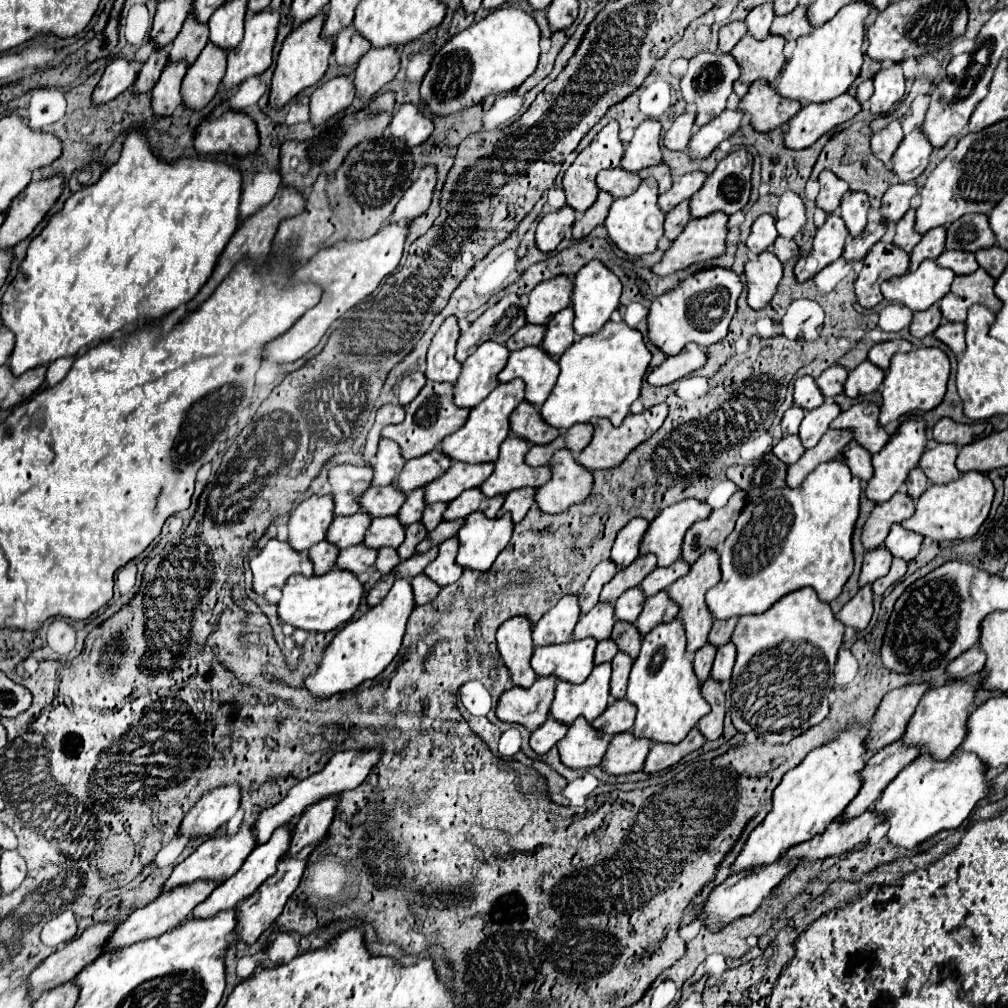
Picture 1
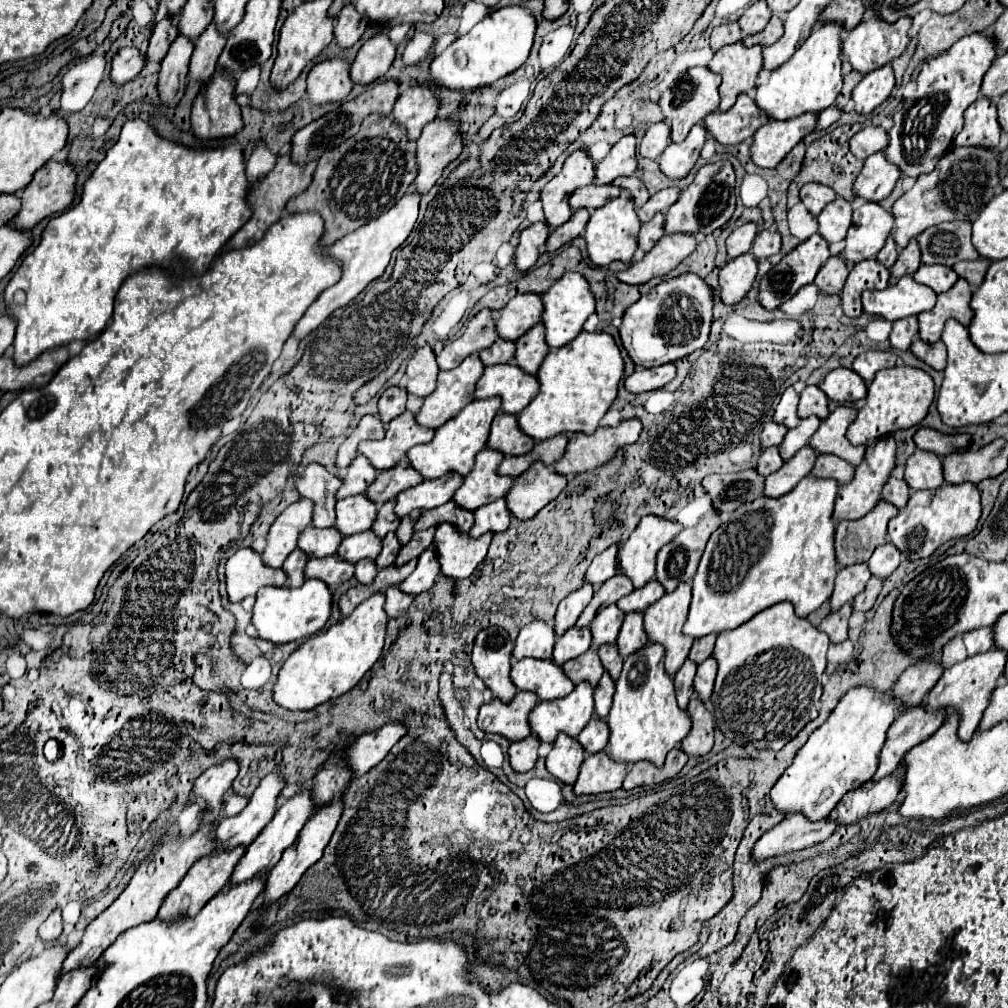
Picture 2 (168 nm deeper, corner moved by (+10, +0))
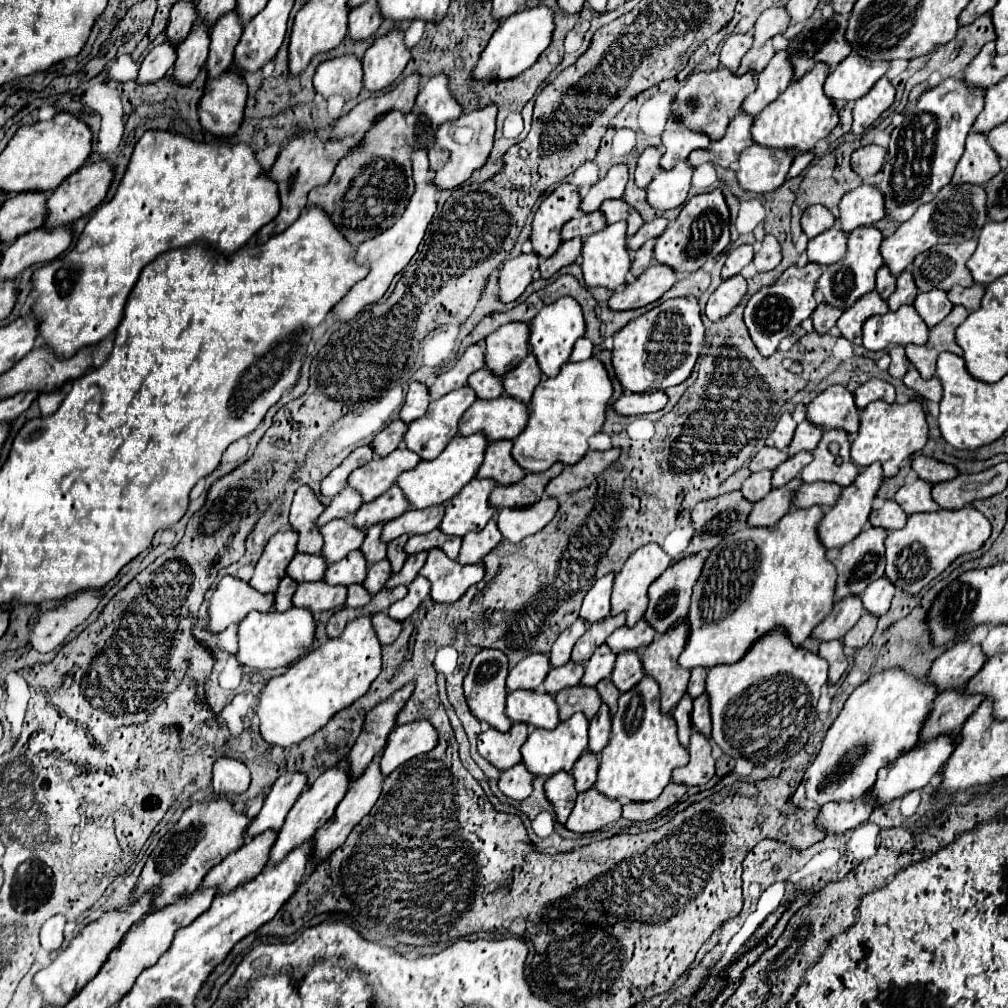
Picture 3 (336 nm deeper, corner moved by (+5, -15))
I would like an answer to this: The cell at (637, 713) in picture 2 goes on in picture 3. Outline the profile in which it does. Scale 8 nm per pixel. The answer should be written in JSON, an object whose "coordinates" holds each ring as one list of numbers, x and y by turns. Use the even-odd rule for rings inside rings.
{"coordinates":[[643,677,631,691,619,697,609,743,599,753,597,761,595,789,621,803,653,801,671,781,673,769,683,767,689,761,689,751,679,745,673,717,663,715,659,709,659,687,651,677]]}

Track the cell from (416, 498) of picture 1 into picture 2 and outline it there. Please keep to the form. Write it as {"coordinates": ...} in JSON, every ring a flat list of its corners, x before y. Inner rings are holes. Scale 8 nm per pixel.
{"coordinates":[[394,500,390,502,384,502,378,506,378,518,372,526,372,530,376,532,376,536,384,538,388,532,394,532,400,524,400,518,394,516]]}

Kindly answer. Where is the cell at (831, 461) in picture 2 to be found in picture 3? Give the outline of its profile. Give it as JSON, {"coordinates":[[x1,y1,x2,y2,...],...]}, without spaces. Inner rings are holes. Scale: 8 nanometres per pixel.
{"coordinates":[[823,481,809,483,809,485,803,483,795,491,791,507,795,507,795,509,807,509,807,507,813,507,813,505,831,507,839,499,839,495,841,495,841,487,835,485,835,483,823,483]]}

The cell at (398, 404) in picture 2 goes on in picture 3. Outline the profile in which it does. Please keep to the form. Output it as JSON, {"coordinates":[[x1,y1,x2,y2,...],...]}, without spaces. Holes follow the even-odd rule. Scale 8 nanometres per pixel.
{"coordinates":[[395,419,381,433,377,433,377,437,371,443,375,457,383,457,383,455,389,455,391,451,395,451,403,441,405,431,407,431,407,425,401,419]]}

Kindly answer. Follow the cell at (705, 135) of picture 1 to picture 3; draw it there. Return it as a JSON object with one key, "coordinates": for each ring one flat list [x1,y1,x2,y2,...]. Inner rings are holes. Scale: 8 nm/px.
{"coordinates":[[687,161,677,163,669,171,659,171,647,187,647,203,659,211,681,207,691,187,691,175,693,169,687,165]]}

